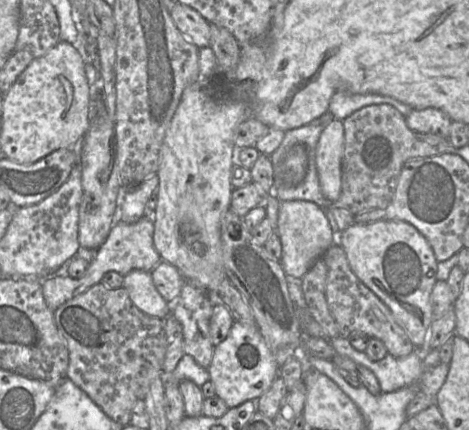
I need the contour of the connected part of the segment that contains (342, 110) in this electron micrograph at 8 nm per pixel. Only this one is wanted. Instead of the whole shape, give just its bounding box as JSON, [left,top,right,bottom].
[329,90,413,120]

